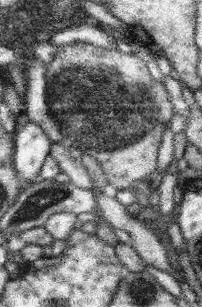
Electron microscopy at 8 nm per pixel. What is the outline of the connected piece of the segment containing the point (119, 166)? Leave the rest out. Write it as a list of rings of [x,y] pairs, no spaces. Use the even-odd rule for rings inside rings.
[[[74,42],[73,44],[66,45],[61,44],[57,46],[53,61],[47,65],[46,97],[50,115],[57,123],[57,126],[59,126],[59,129],[61,129],[61,132],[63,132],[63,135],[65,135],[64,142],[68,145],[73,144],[83,153],[91,155],[95,160],[99,161],[108,184],[113,185],[113,187],[119,191],[132,189],[155,175],[158,150],[163,132],[165,132],[165,128],[167,128],[171,118],[173,118],[174,106],[172,102],[169,101],[169,93],[164,83],[155,81],[155,79],[150,76],[147,64],[140,60],[139,57],[131,56],[129,53],[123,53],[118,49],[107,50],[99,48],[99,46],[93,46],[93,44],[87,44],[87,42]]]

